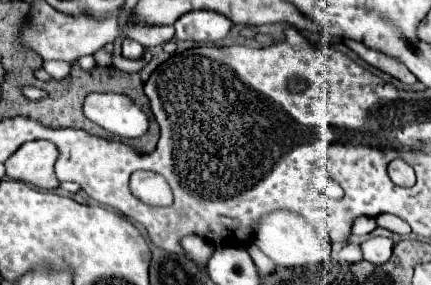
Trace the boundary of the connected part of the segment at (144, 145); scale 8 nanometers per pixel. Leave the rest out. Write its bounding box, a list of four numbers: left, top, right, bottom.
[122,122,160,152]

